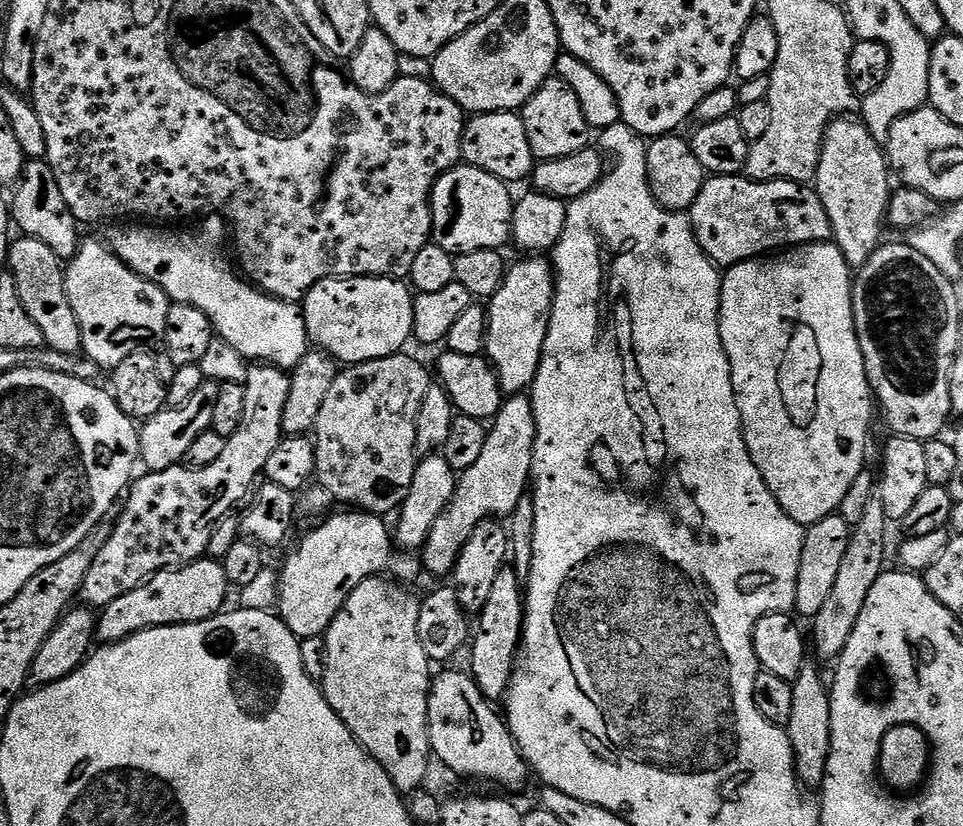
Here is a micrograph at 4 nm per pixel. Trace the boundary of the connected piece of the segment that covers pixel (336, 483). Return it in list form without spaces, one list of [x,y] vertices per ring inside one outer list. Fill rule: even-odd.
[[[397,354],[395,356],[387,356],[386,358],[378,358],[370,362],[362,362],[361,364],[353,364],[345,367],[343,370],[337,371],[334,378],[334,386],[330,386],[330,390],[326,393],[326,399],[322,401],[322,411],[318,414],[318,422],[314,429],[314,443],[316,446],[316,475],[315,483],[319,485],[323,491],[327,492],[333,501],[336,500],[340,504],[349,504],[347,507],[352,510],[368,512],[372,516],[381,518],[387,517],[387,512],[395,513],[406,502],[406,498],[410,494],[410,486],[414,482],[414,474],[418,463],[418,453],[416,450],[416,423],[418,422],[418,414],[422,406],[422,398],[426,398],[430,381],[428,381],[428,372],[415,360],[412,356],[404,356],[405,354]]]

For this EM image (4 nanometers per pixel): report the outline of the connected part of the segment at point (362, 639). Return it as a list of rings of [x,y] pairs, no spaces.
[[[384,579],[360,580],[357,583],[357,588],[353,587],[349,591],[346,602],[342,606],[342,610],[338,610],[334,622],[330,622],[328,631],[324,636],[326,650],[328,651],[328,665],[326,666],[326,678],[322,681],[322,687],[326,702],[330,702],[334,714],[338,714],[338,718],[342,718],[342,722],[350,730],[350,734],[354,734],[356,741],[380,763],[386,770],[386,774],[390,774],[394,786],[401,794],[411,794],[417,788],[422,788],[427,764],[433,758],[430,730],[428,729],[428,699],[432,693],[434,679],[432,668],[434,668],[434,664],[433,661],[428,659],[426,650],[422,650],[422,642],[418,638],[418,614],[420,613],[421,597],[419,595],[411,596],[406,589],[395,588],[390,581]]]

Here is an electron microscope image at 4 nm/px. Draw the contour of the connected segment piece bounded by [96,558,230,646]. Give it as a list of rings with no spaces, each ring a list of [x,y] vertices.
[[[201,558],[181,568],[168,568],[165,572],[151,576],[142,586],[130,590],[130,594],[122,594],[122,598],[114,598],[114,602],[107,604],[99,613],[96,622],[96,640],[101,645],[107,646],[122,642],[134,634],[151,628],[169,628],[175,624],[197,624],[209,620],[211,616],[219,616],[225,611],[227,604],[224,603],[228,600],[228,592],[230,593],[230,585],[221,561]]]

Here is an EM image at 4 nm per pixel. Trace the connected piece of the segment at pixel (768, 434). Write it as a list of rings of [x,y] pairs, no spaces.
[[[834,242],[805,244],[801,247],[785,251],[783,254],[773,255],[771,258],[757,258],[755,260],[747,260],[741,264],[735,264],[734,267],[727,269],[727,271],[723,273],[720,282],[720,333],[722,334],[722,346],[726,350],[726,358],[730,362],[732,381],[734,382],[734,394],[736,395],[738,410],[740,411],[740,429],[744,431],[744,441],[748,447],[748,453],[750,454],[750,458],[754,458],[754,466],[758,466],[758,470],[762,474],[766,486],[774,494],[774,498],[778,502],[780,509],[782,509],[791,520],[805,526],[817,524],[826,519],[826,517],[839,513],[842,498],[846,498],[846,494],[850,494],[850,486],[854,486],[854,478],[858,478],[858,474],[865,471],[866,468],[866,464],[864,464],[864,455],[868,452],[868,431],[872,428],[872,408],[874,412],[874,397],[872,395],[872,387],[868,385],[868,375],[866,374],[866,366],[864,365],[862,350],[860,349],[860,343],[858,342],[854,314],[852,313],[853,283],[853,269],[849,268],[846,258],[842,254],[842,250]]]

